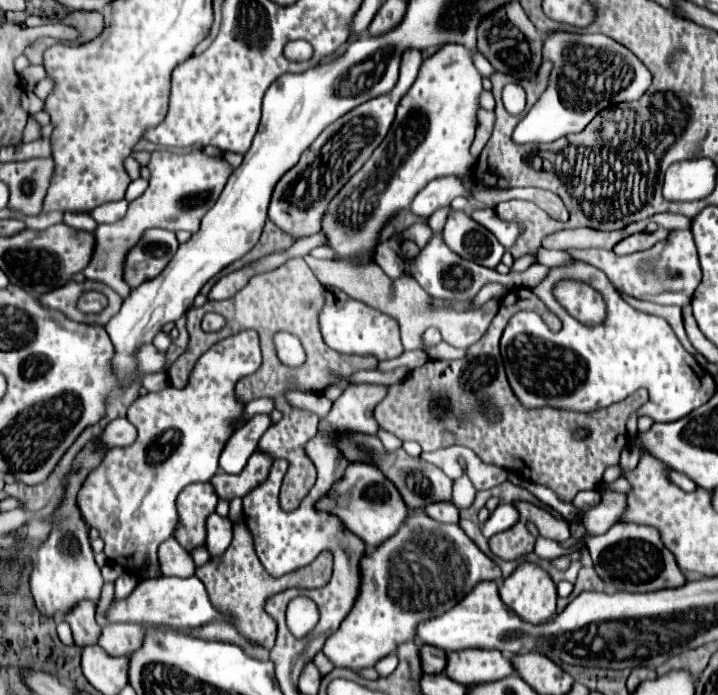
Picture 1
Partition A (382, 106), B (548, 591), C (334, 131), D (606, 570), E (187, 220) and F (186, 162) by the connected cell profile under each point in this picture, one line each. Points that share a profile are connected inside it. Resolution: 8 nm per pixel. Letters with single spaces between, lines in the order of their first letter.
A C
B
D
E F

